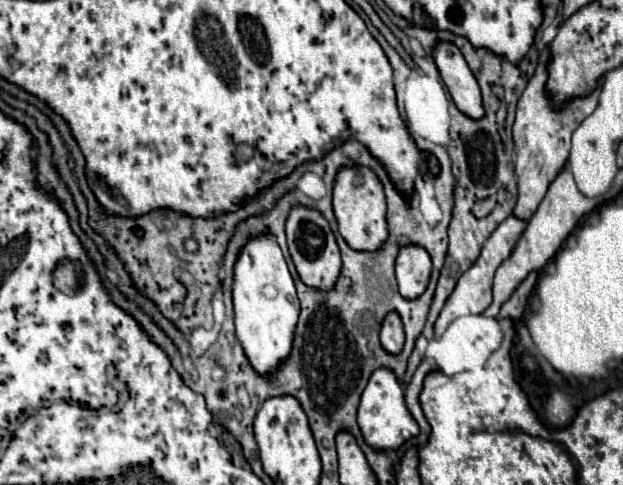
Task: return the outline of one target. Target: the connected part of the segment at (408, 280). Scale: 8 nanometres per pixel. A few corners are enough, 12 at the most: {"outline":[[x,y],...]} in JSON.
{"outline":[[403,245],[395,259],[399,293],[415,299],[431,275],[429,253]]}

